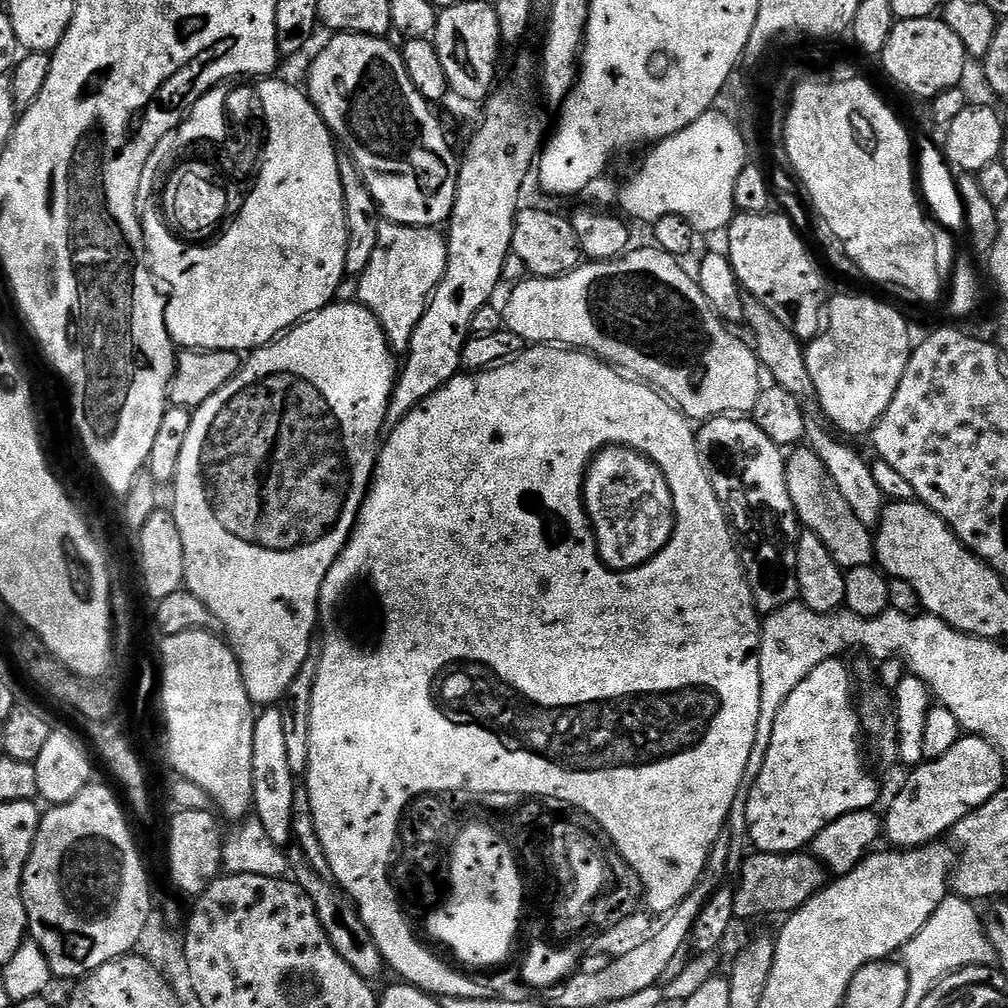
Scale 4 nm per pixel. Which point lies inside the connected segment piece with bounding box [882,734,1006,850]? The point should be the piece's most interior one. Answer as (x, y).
(939, 793)

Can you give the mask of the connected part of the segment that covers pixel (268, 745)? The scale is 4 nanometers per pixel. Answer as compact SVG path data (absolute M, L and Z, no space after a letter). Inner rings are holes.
M268 706L257 715L254 726L254 758L252 759L252 807L254 816L261 820L270 840L279 846L293 843L294 790L298 783L292 775L286 755L286 733L279 707Z

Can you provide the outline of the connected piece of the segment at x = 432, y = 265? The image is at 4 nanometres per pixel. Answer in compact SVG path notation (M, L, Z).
M381 223L378 247L370 257L370 266L358 278L359 303L378 318L393 353L407 353L414 330L426 314L428 301L442 282L448 265L448 242L443 231L435 227L415 228L409 224Z

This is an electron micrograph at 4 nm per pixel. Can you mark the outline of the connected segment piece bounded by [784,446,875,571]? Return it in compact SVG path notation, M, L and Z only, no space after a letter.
M798 446L785 459L787 493L790 494L792 508L801 525L818 534L834 562L843 571L857 569L858 566L873 565L875 561L875 537L873 531L858 521L850 504L843 497L830 478L822 460L812 448Z

